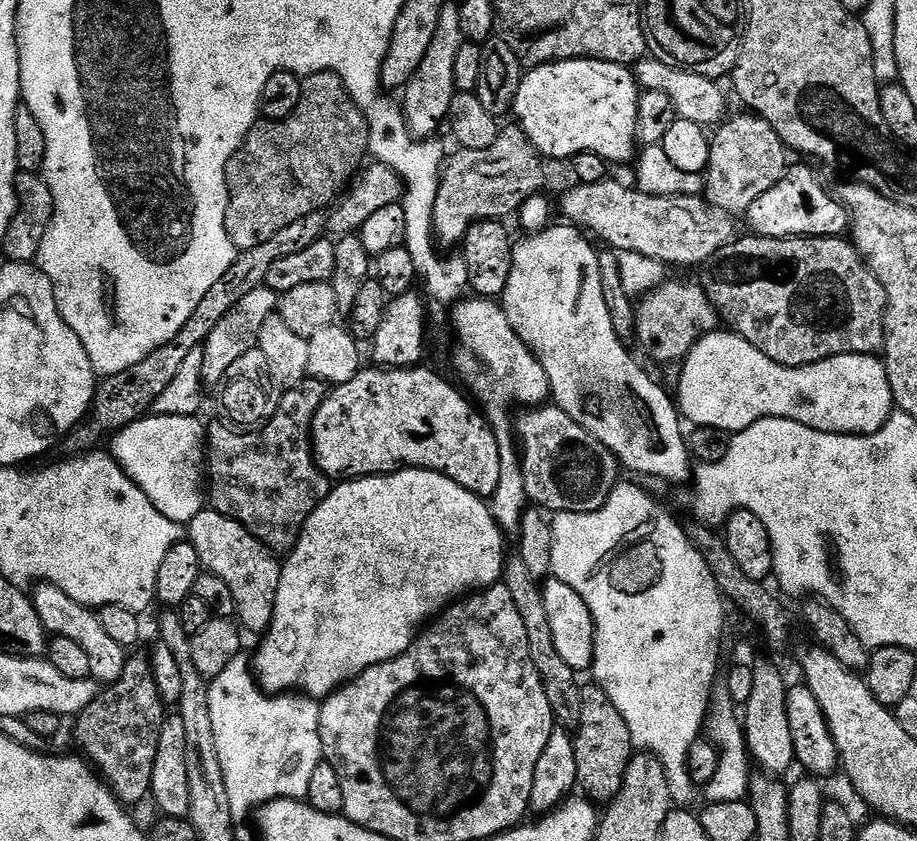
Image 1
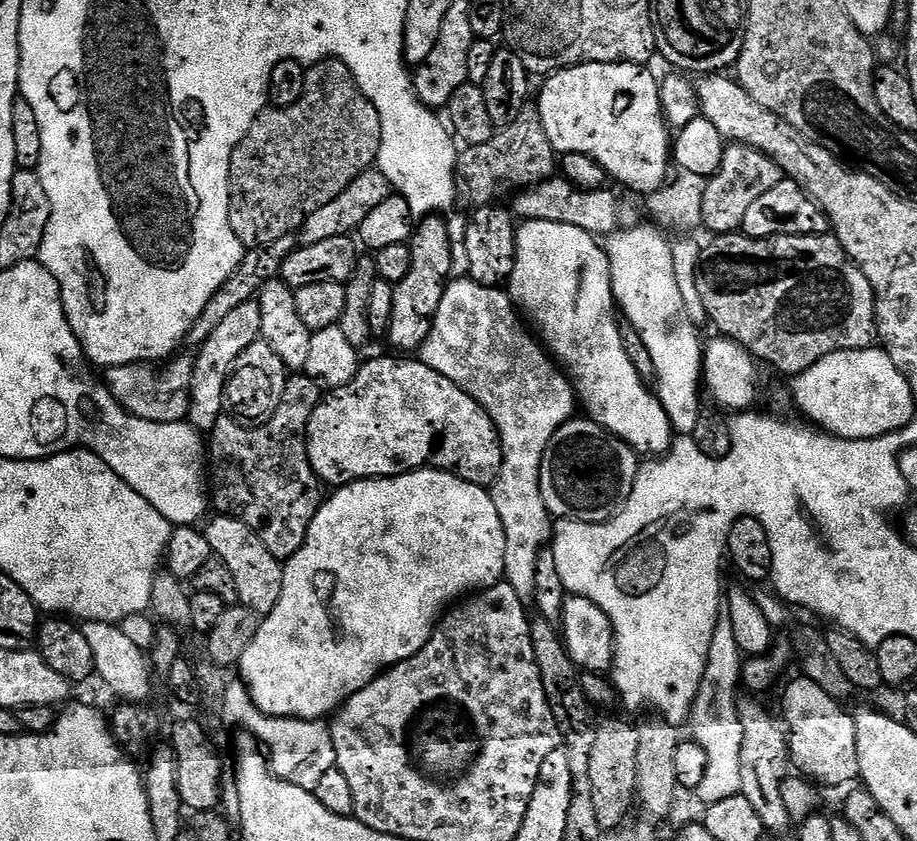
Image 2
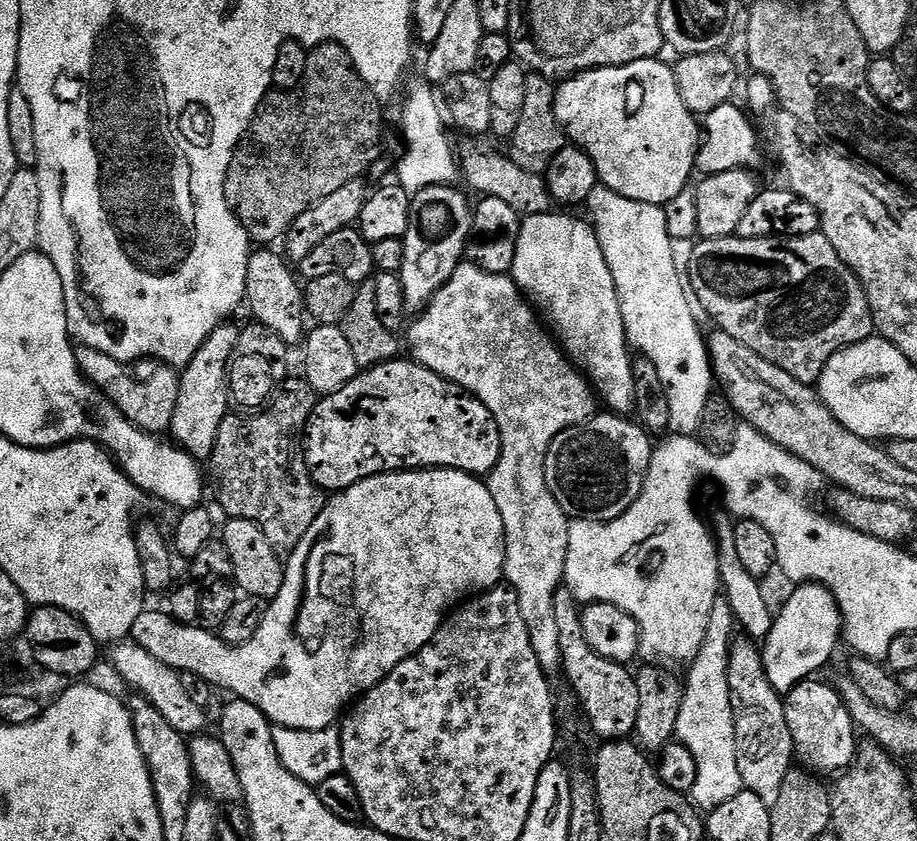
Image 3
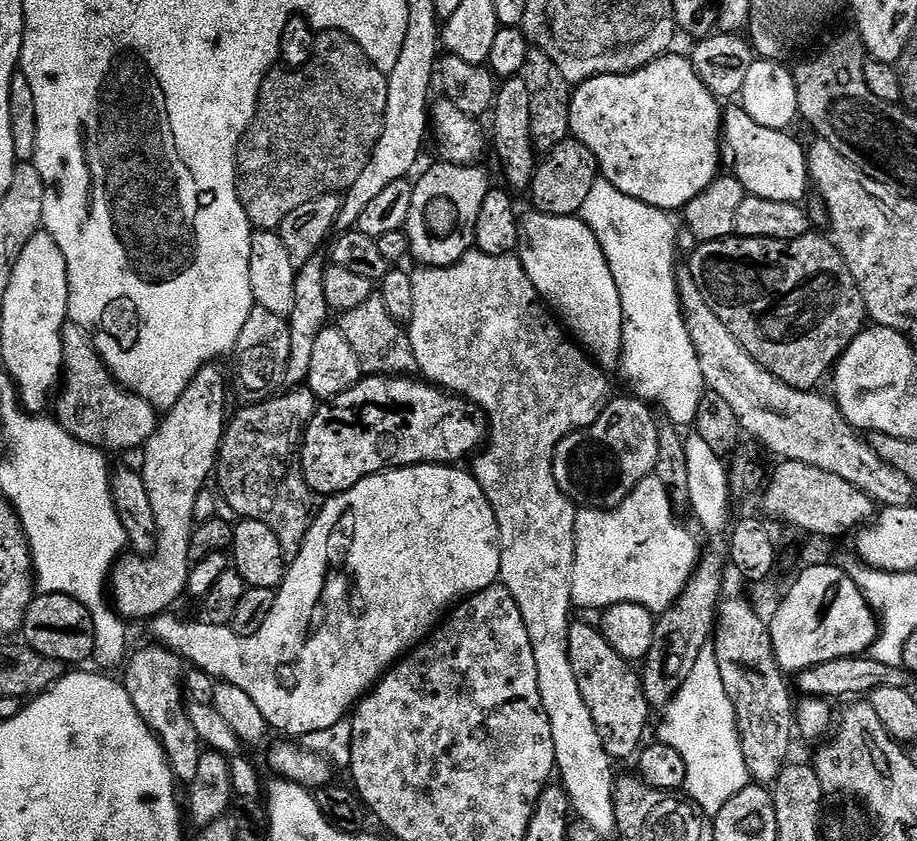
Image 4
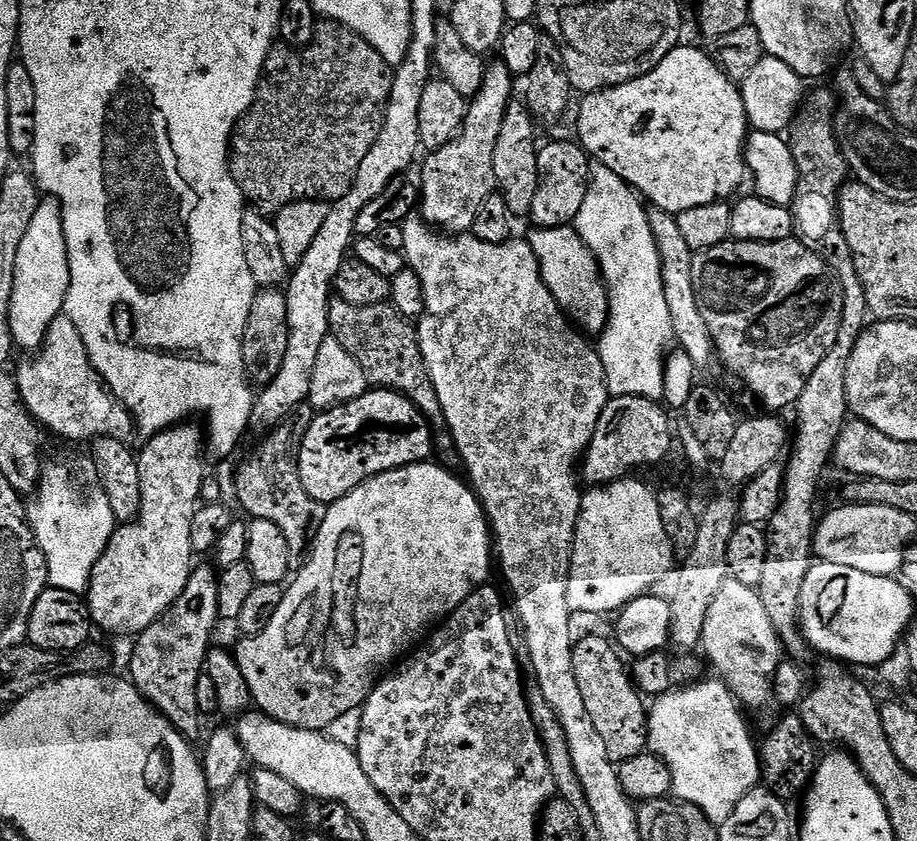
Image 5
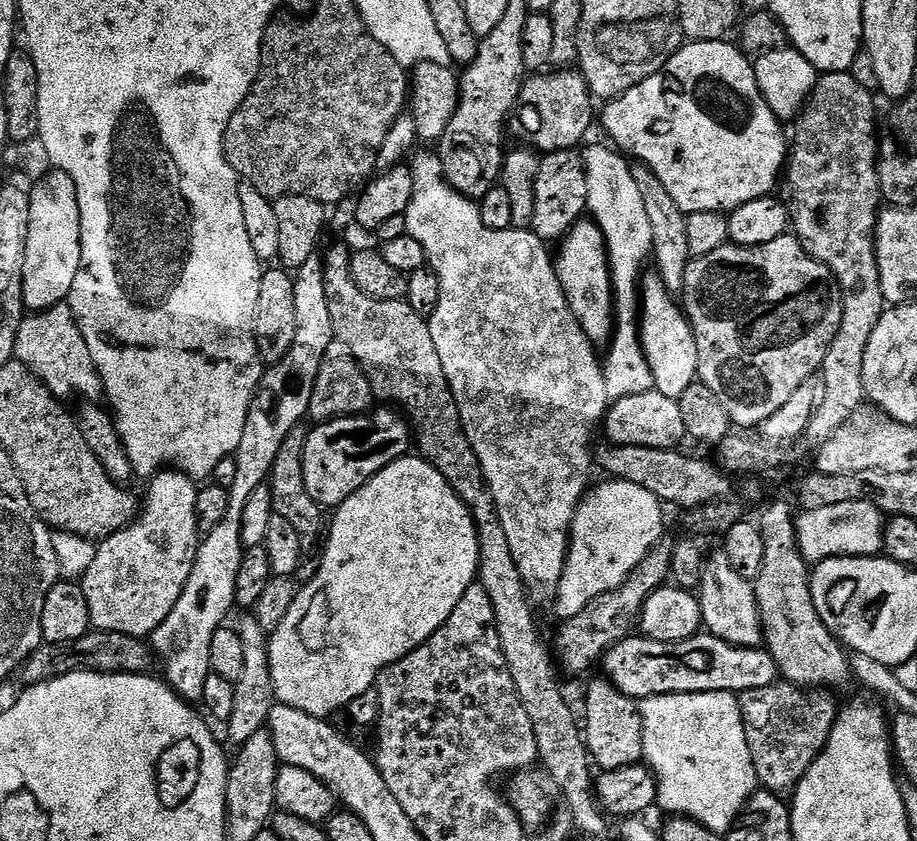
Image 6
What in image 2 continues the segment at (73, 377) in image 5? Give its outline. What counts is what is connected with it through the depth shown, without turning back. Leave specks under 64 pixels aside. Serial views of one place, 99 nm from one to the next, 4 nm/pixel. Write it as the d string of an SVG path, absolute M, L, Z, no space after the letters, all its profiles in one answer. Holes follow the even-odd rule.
M176 354L163 365L164 369L159 372L159 367L153 366L148 362L137 362L135 364L123 364L107 369L102 376L103 383L106 385L109 394L126 409L130 416L137 416L146 422L170 422L179 424L187 417L188 407L190 406L190 390L192 389L192 365L193 357L180 356Z

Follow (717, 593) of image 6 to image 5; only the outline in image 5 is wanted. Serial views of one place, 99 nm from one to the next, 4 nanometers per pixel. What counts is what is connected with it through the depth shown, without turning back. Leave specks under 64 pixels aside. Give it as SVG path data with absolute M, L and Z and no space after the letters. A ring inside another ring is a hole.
M728 579L710 604L700 642L706 660L708 655L707 663L712 663L720 671L717 672L719 679L724 681L728 691L745 709L764 708L768 703L773 703L782 645L778 630L774 630L774 622L770 622L770 614L757 589Z

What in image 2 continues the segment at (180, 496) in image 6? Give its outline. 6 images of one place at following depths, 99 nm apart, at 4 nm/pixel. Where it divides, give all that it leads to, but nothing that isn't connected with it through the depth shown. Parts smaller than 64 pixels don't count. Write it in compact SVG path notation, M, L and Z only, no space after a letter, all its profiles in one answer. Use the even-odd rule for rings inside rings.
M253 298L242 302L229 314L206 338L206 342L199 345L195 353L192 365L192 389L190 390L190 406L186 417L187 423L197 430L211 430L219 422L222 413L226 408L224 399L224 381L236 361L251 344L261 339L260 327L262 326L262 314L260 313L259 299Z

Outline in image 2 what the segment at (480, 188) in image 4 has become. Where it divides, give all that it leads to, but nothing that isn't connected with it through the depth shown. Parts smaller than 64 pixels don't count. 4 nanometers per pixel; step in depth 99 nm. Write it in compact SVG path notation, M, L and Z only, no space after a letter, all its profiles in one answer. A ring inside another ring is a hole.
M429 214L415 225L410 241L410 270L393 287L393 312L390 314L386 340L401 348L396 350L404 354L415 353L423 346L438 314L438 302L442 302L442 294L452 276L452 240L448 237L447 226L440 219L439 215Z

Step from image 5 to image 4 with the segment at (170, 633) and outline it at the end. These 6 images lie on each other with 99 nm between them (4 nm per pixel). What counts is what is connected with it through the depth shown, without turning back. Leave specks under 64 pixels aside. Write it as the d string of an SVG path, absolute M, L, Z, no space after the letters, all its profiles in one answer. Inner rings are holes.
M151 646L141 652L134 651L123 669L122 683L130 694L130 702L134 702L134 710L142 714L146 726L160 739L166 758L170 762L172 772L181 785L188 786L198 773L199 758L202 745L198 738L198 730L194 730L194 722L190 722L186 707L186 693L182 687L185 669L175 652L169 652L163 646Z

